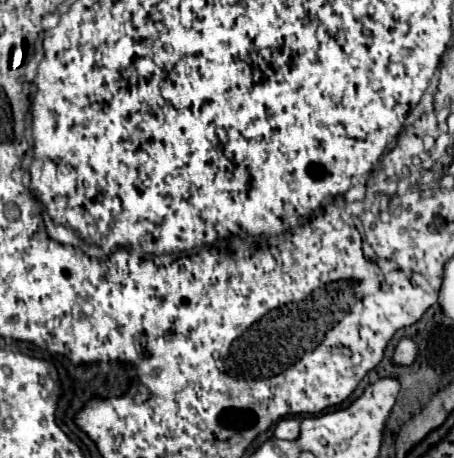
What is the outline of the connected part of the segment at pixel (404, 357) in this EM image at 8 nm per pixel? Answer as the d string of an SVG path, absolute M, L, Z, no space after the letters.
M402 337L394 349L392 363L408 367L416 361L416 357L418 357L418 343L412 337Z

